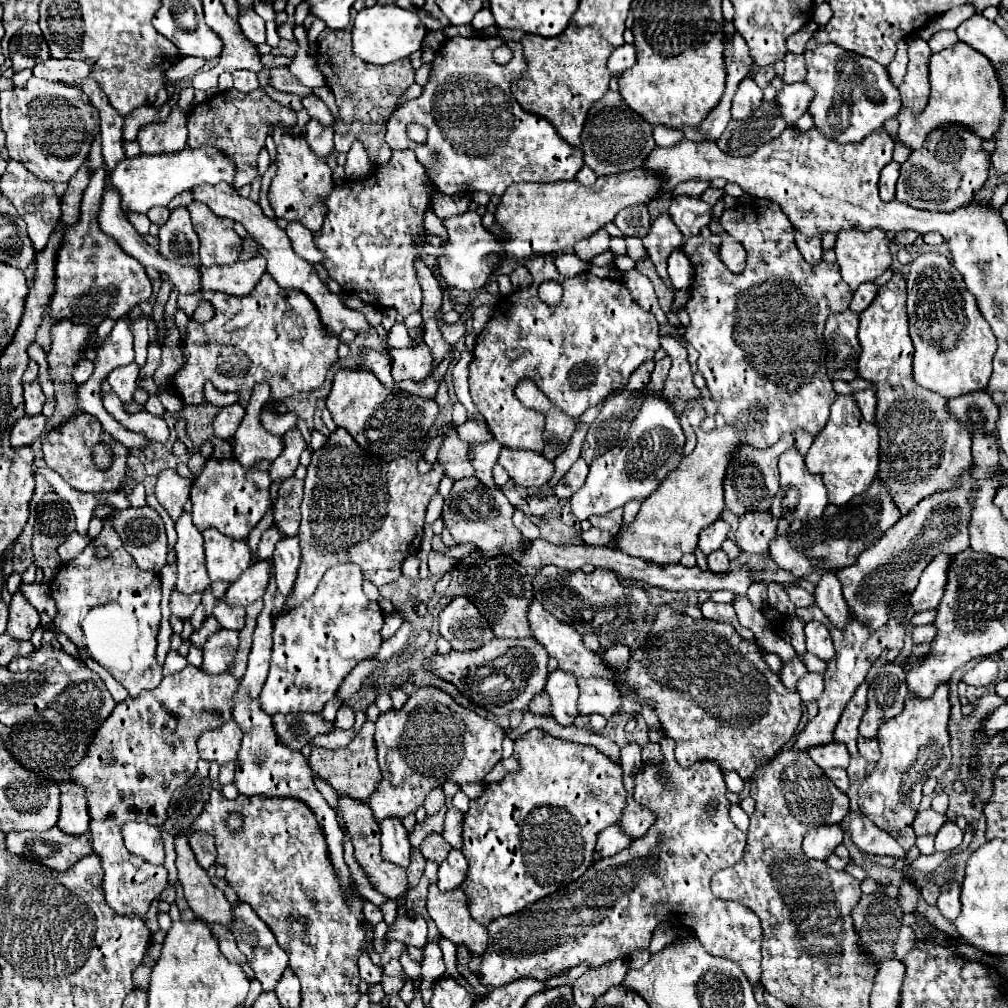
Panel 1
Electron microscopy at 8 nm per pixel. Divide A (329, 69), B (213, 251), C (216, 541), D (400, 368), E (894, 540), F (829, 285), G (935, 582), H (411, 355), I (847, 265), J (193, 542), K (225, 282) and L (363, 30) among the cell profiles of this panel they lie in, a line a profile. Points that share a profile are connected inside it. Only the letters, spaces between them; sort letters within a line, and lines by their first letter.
A
B
C
D H
E
F
G
I
J
K
L

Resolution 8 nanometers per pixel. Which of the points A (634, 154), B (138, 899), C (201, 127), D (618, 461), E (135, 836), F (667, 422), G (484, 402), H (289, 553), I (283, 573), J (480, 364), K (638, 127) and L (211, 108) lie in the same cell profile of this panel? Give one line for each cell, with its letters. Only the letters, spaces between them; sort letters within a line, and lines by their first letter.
A K
B
C L
D F
E
G J
H I

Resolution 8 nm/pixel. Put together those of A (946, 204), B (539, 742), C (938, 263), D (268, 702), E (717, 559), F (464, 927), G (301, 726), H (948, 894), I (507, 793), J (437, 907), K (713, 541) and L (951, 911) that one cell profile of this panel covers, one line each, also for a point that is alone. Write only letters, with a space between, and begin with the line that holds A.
A
B I
C
D
E
F J
G
H L
K

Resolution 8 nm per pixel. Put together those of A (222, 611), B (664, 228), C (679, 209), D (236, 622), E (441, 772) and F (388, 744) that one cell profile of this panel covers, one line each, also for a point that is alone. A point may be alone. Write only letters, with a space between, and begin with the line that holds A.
A D
B
C
E F

